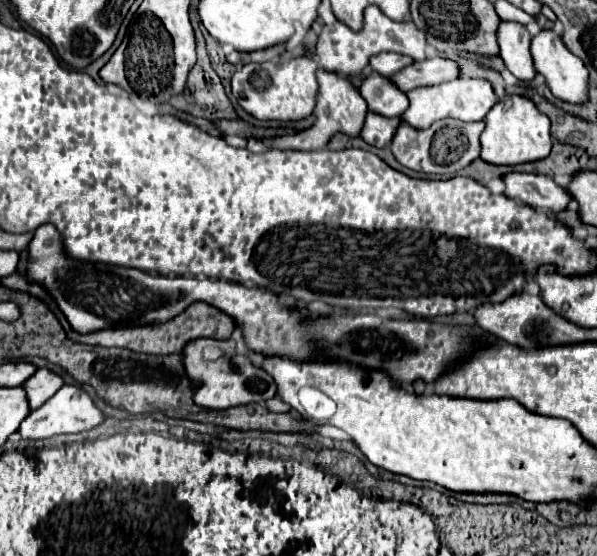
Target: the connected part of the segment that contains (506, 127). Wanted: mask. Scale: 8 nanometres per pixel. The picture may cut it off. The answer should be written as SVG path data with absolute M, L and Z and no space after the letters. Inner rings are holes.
M506 96L504 100L496 102L496 106L488 112L488 118L484 122L486 128L480 136L480 144L482 144L480 158L488 164L514 166L514 164L536 162L550 154L552 148L550 120L548 116L540 114L538 108L528 98Z

